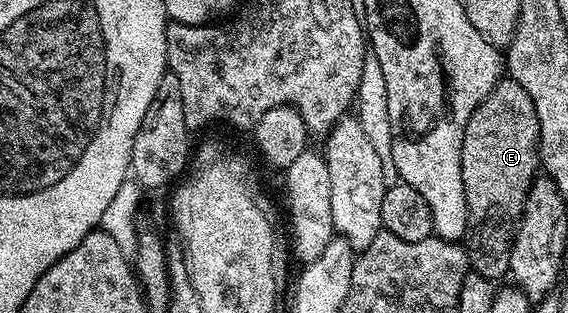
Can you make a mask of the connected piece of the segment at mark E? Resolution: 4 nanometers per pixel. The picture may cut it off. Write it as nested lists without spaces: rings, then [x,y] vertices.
[[[509,77],[499,79],[497,85],[471,110],[468,125],[464,129],[462,142],[462,176],[464,193],[468,205],[468,225],[464,246],[470,259],[471,268],[485,279],[498,281],[510,269],[510,245],[514,242],[514,233],[518,220],[522,218],[524,201],[528,197],[530,184],[540,171],[538,161],[538,134],[540,125],[536,121],[536,109],[532,106],[532,97],[517,81]]]

